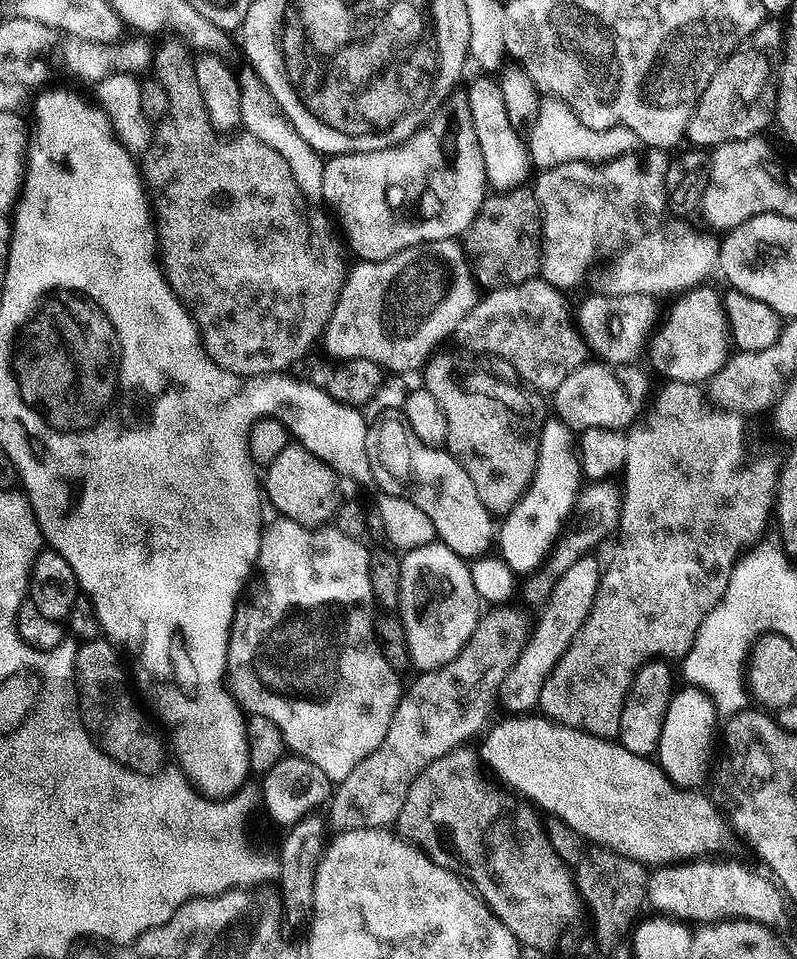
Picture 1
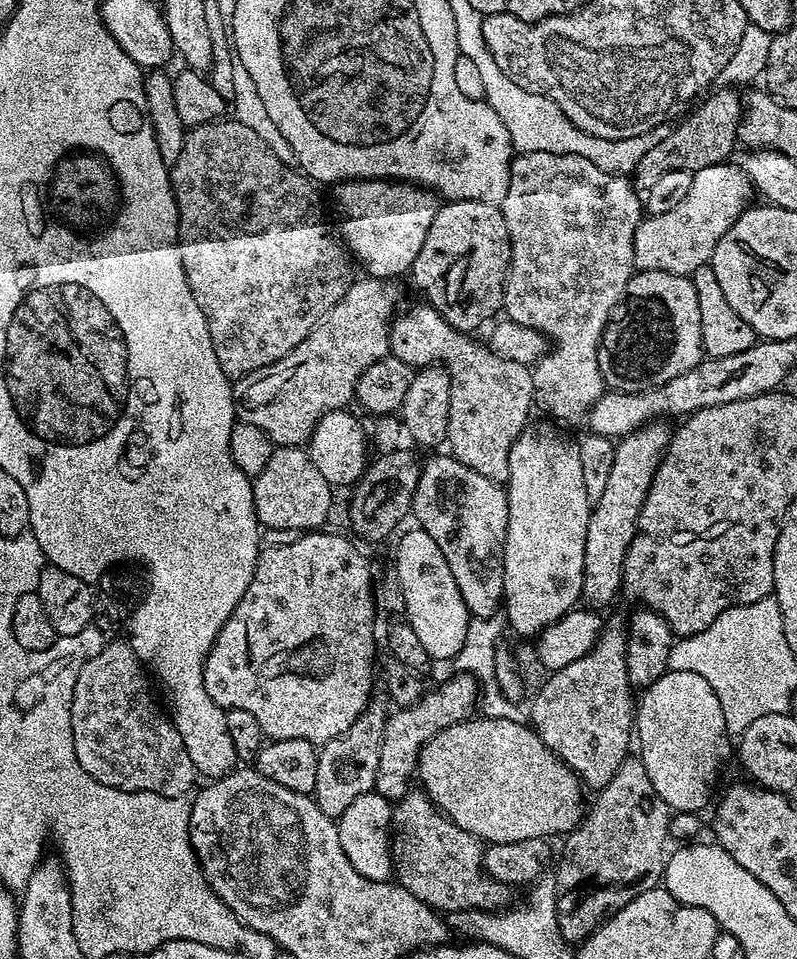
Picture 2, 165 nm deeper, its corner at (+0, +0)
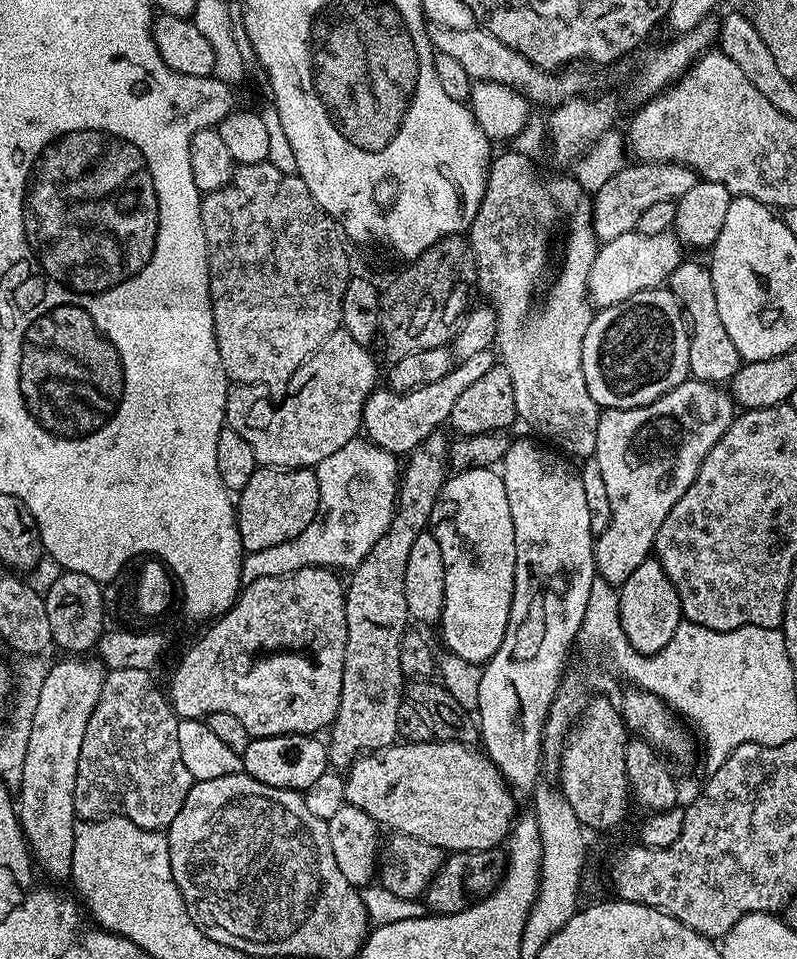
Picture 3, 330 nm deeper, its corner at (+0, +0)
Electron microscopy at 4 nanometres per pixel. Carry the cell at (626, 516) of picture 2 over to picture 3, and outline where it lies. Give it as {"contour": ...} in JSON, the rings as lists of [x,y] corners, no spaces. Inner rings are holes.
{"contour":[[[691,378],[646,406],[605,408],[601,411],[594,459],[598,462],[598,470],[602,470],[606,494],[610,494],[610,526],[594,540],[599,579],[613,586],[622,585],[644,560],[653,555],[656,535],[658,530],[662,530],[662,522],[666,522],[666,514],[670,514],[670,510],[674,510],[674,502],[690,490],[690,482],[698,478],[698,470],[706,454],[714,450],[718,438],[722,438],[732,425],[733,415],[734,401],[721,385]]]}

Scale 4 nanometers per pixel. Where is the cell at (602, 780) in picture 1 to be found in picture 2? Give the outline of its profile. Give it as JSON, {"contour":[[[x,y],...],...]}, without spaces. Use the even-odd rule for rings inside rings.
{"contour":[[[487,717],[469,718],[459,720],[454,726],[442,730],[428,745],[420,752],[418,761],[418,780],[421,780],[423,791],[432,799],[432,803],[448,817],[452,823],[462,826],[470,834],[474,834],[482,842],[488,844],[505,844],[506,842],[522,842],[522,838],[557,838],[563,837],[572,831],[582,819],[582,808],[580,812],[580,788],[582,781],[569,764],[563,764],[560,757],[556,756],[544,743],[536,729],[527,723],[518,721],[507,721],[506,718]]]}

